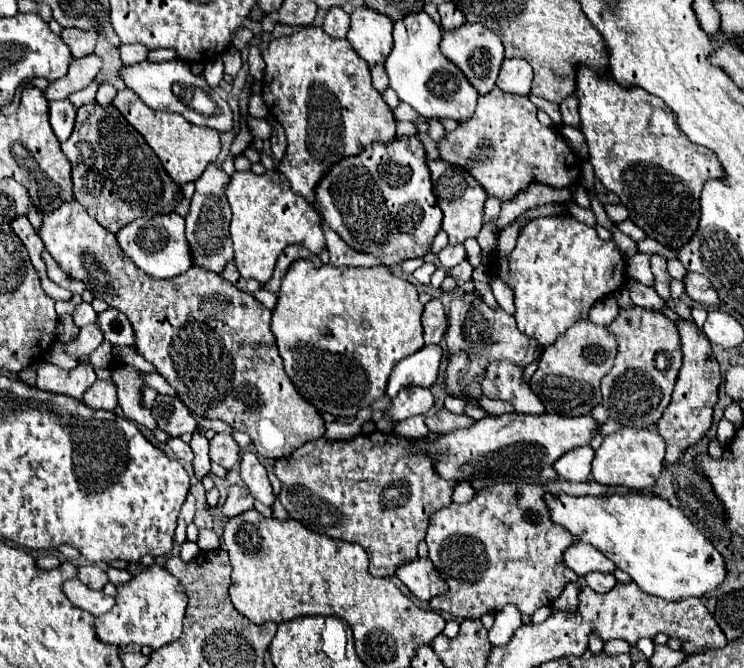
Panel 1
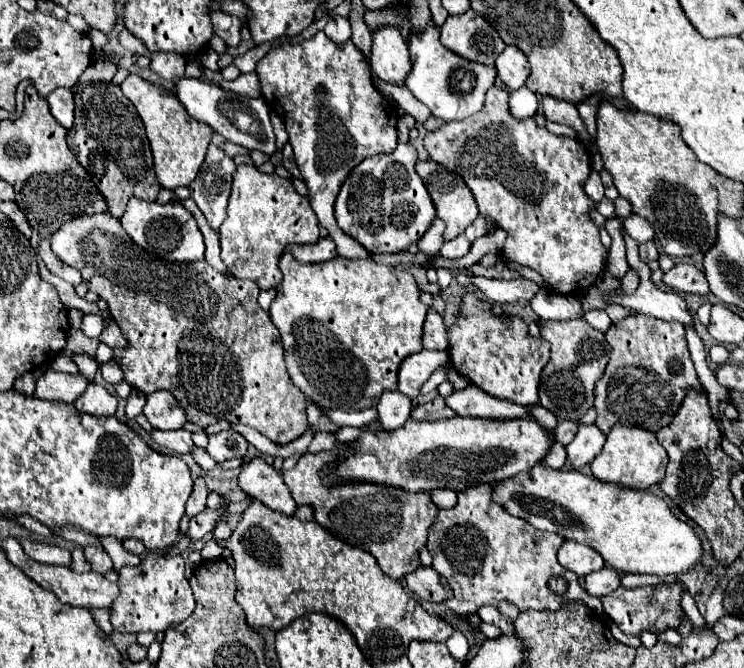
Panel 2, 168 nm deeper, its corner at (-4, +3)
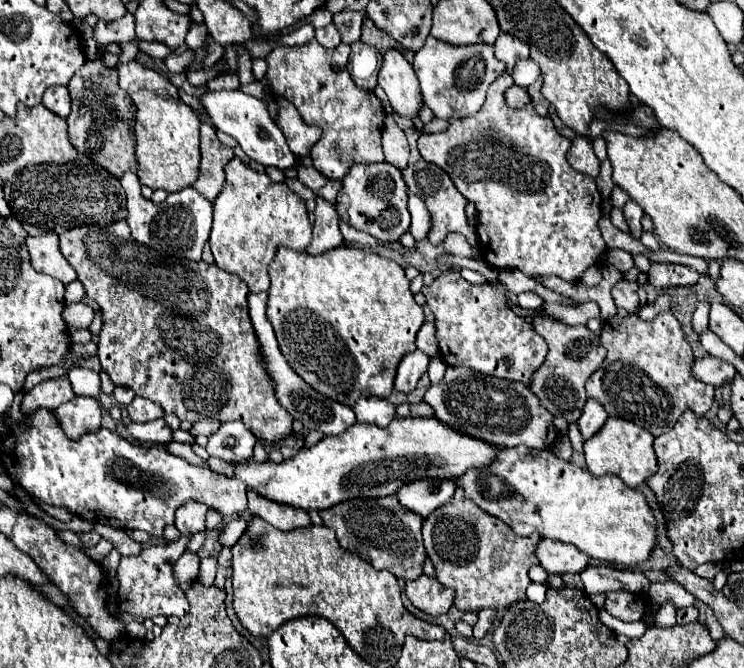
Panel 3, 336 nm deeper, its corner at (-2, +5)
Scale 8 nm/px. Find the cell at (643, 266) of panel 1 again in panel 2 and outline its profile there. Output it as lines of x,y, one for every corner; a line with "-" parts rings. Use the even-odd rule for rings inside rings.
647,265
639,271
639,277
641,283
637,291
629,297
619,297
619,303
635,309
635,313
645,313
657,319
691,325
691,315
687,311
685,301
673,291
663,291
655,287
655,283
651,281
651,269

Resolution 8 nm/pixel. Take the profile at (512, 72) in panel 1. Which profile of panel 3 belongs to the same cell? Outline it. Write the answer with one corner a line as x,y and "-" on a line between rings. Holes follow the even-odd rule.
501,33
501,35
497,37
497,41
493,43
493,47
495,47
497,59
501,59
501,61
507,63
507,71
509,71
509,73
513,71
515,61
529,57
529,45
527,45
527,43
521,43
521,39
517,39
515,35
505,35
505,33

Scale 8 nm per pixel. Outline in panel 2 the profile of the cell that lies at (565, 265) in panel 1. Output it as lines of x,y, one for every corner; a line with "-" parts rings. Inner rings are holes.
493,85
487,91
481,113
463,121
445,123
441,129
427,133
425,149
433,161
461,175
475,195
479,213
489,215
499,227
507,231
503,255
541,273
545,283
557,293
573,297
585,295
595,285
595,277
607,269
609,249
603,247
599,239
599,227
587,215
591,209
595,209
595,203
583,193
583,183
591,173
589,149
585,149
585,145
577,139
549,133
545,127
539,127
533,117
513,117
509,111
509,91

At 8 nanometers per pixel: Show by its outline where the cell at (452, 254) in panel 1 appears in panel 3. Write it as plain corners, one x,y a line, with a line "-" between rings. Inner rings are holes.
449,233
443,241
445,251
451,255
459,255
459,257
469,257
469,259
477,259
481,253
477,247
471,247
467,243
467,239
461,233

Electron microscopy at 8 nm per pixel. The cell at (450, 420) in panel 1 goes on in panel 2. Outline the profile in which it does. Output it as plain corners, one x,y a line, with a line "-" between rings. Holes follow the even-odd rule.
435,397
433,401
415,407
411,419
415,421
439,421
439,419
451,419
455,417
453,409
447,409
443,397

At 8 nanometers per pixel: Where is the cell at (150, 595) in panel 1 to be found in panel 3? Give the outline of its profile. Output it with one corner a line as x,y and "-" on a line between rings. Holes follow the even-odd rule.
183,535
179,541
167,543
167,545
151,545
145,547
139,555
135,557
121,557
121,563
117,567
117,577
119,577
119,609
123,613
131,615
141,615
141,617
155,617
155,615
165,615
165,617
185,617
189,613
189,603
185,599
185,593
177,587
173,579
173,563
185,553
189,537

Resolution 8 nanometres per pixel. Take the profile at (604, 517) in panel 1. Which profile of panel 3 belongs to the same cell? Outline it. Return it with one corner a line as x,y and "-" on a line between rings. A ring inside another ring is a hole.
525,445
513,449
501,449
497,451
497,459
493,461
493,465
473,467
465,471
465,475
461,475
457,485
465,491
467,499
471,499
485,513
507,523
517,535
529,535
535,531
541,537
571,543
587,557
599,561
631,567
649,559
649,553
655,547
655,517
643,493
627,487
617,475
595,477
593,473
577,467
575,463
559,459
549,449
539,451
529,449

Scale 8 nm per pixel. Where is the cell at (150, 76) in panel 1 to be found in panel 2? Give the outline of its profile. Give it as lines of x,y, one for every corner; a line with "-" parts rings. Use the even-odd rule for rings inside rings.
179,77
177,81
173,81
173,95
177,97
177,101
185,107
185,111
191,117
195,117
197,121
209,125
215,133
223,135
227,141
243,145
247,149
259,149
267,155
277,151
275,135
273,135
271,121
269,121
269,105
265,103
265,99
239,97
231,91
225,91
223,87
219,87
215,83
205,83
201,79
191,79
191,77
-
225,101
229,101
229,109
223,109
-
253,121
259,123
259,137
251,135
249,129
247,129

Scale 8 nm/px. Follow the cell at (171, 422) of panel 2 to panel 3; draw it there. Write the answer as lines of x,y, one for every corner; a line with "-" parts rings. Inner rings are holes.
135,397
131,401
131,405
127,407
127,413
129,413
131,421
141,421
141,423
163,417
161,407
157,403
153,403
153,401
149,401
149,399
143,399
143,397

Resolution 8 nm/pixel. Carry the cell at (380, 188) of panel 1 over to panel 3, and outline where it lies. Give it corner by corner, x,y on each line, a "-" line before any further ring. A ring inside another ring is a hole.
391,163
353,165
343,179
343,187
337,195
337,213
347,225
373,235
379,241
397,241
411,223
407,211
407,185
401,171

